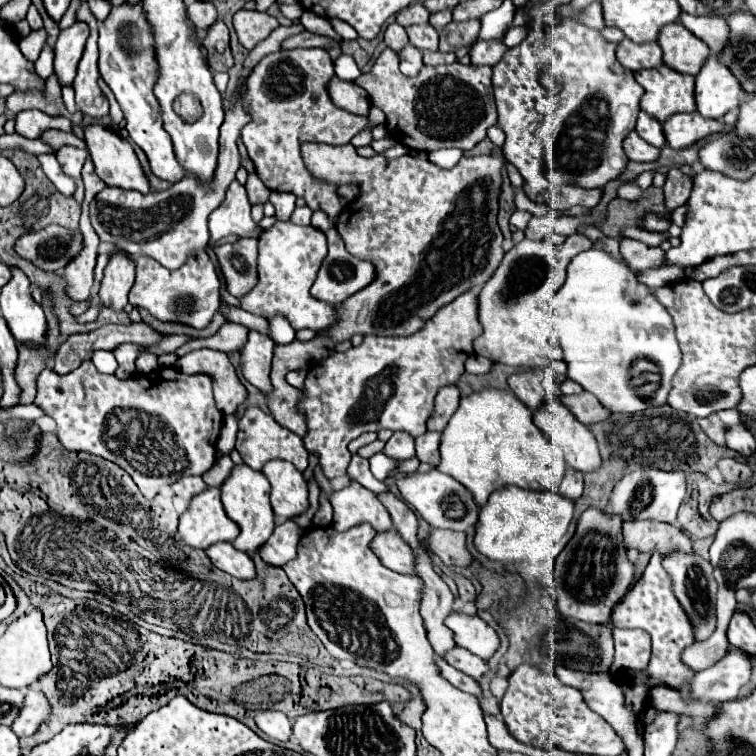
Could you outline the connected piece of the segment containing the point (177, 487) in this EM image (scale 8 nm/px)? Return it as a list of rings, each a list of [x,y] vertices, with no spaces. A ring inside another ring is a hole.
[[[188,476],[188,478],[182,478],[178,482],[172,484],[172,490],[176,492],[176,496],[180,498],[186,498],[186,500],[192,500],[194,496],[198,496],[200,492],[204,492],[208,486],[206,482],[202,480],[202,476]]]

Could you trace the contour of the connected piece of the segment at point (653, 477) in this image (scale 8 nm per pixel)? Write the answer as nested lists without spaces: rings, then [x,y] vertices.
[[[642,468],[628,472],[616,486],[610,498],[610,512],[622,514],[624,518],[642,518],[642,520],[662,520],[676,522],[676,512],[686,494],[686,474],[684,472],[664,472],[656,468]]]

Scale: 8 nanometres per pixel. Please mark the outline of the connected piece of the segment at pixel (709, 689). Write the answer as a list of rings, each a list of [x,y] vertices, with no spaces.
[[[730,648],[714,666],[698,672],[692,682],[692,692],[698,700],[726,702],[738,698],[752,674],[752,658],[740,648]]]

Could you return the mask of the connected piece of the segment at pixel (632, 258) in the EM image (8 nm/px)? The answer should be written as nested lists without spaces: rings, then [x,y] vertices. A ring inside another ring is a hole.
[[[632,238],[620,240],[620,254],[628,260],[632,270],[636,270],[640,274],[648,268],[654,268],[654,262],[664,262],[664,256],[666,256],[662,248],[652,248],[652,246],[646,246],[644,242],[632,240]]]

